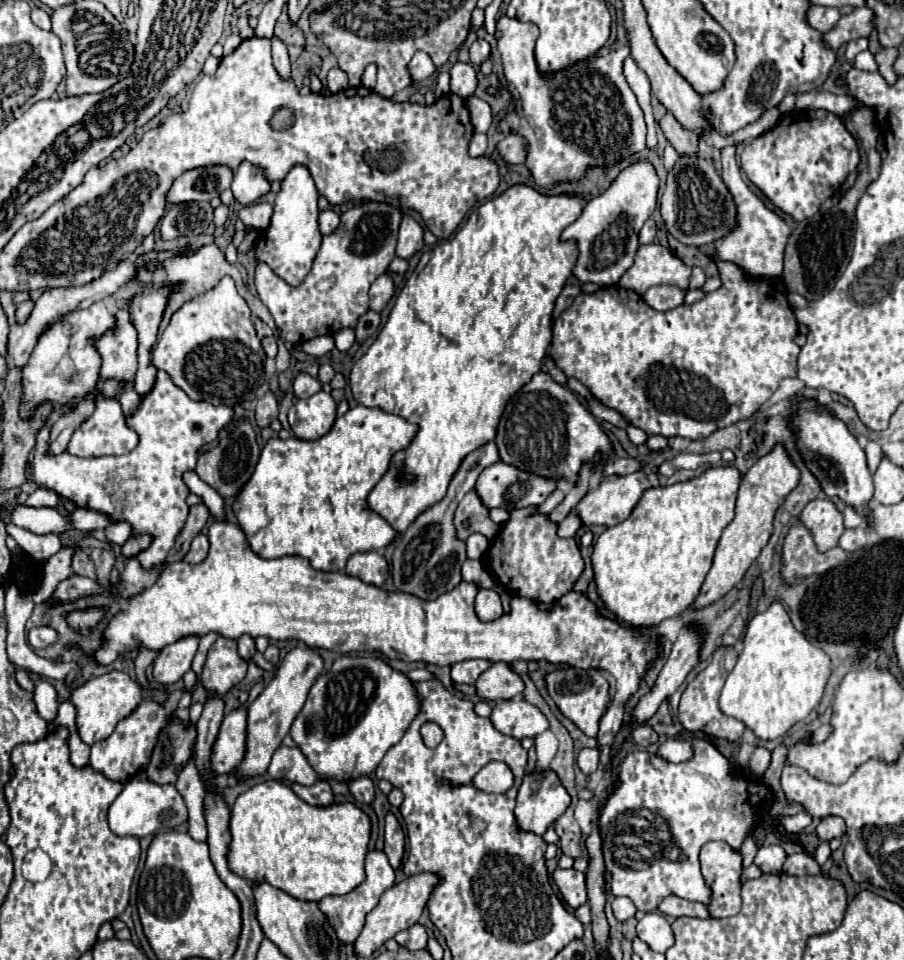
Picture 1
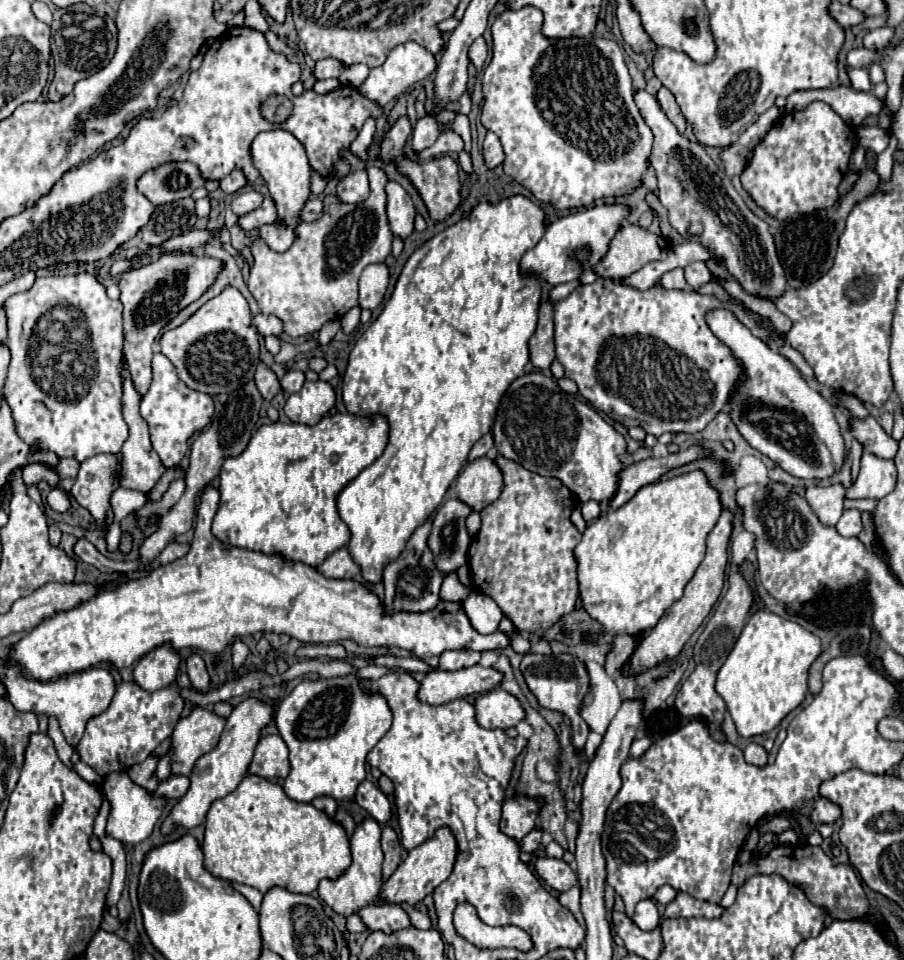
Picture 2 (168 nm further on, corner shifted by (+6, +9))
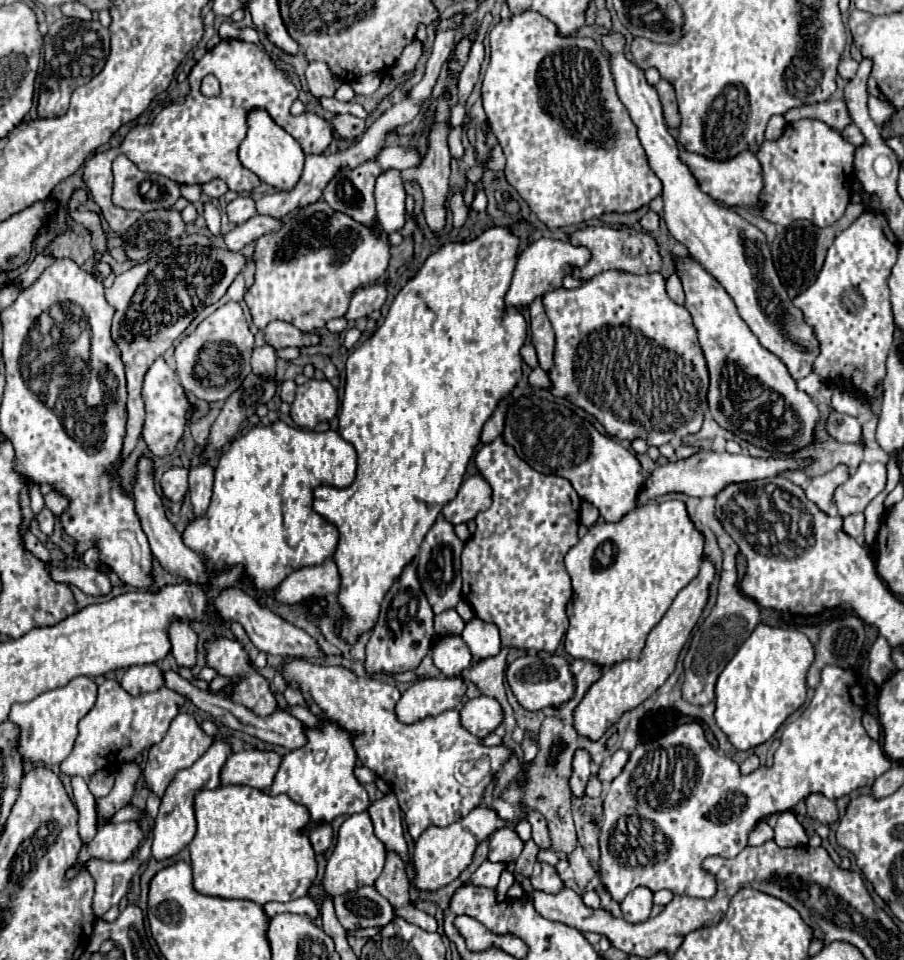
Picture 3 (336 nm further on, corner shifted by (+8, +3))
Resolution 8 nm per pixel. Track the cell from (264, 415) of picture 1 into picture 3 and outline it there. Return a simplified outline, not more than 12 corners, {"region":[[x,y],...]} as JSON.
{"region":[[268,344],[254,348],[252,372],[274,378],[276,350]]}

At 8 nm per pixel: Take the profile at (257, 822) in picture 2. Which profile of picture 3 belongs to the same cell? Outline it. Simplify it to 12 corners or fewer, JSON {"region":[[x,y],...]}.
{"region":[[220,786],[194,798],[192,886],[290,902],[316,858],[308,810]]}

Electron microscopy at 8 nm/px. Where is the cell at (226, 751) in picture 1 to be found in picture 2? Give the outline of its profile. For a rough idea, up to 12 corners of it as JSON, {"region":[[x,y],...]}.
{"region":[[194,708],[172,732],[172,772],[190,774],[226,726]]}

